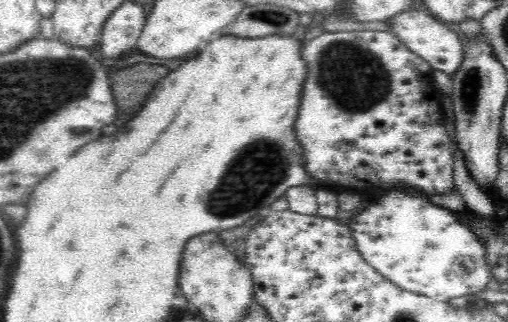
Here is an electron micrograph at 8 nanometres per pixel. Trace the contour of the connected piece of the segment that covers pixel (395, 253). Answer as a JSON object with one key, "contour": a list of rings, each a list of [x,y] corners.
{"contour":[[[414,186],[414,192],[406,193],[404,187],[396,187],[394,190],[390,190],[377,200],[371,200],[371,203],[362,210],[362,212],[351,218],[349,227],[356,243],[358,252],[364,258],[364,261],[368,262],[370,267],[376,270],[376,273],[382,274],[384,278],[388,278],[388,281],[395,283],[401,290],[408,290],[408,292],[422,294],[426,297],[446,302],[463,302],[468,298],[474,298],[475,294],[482,291],[491,289],[492,286],[492,271],[490,271],[490,264],[486,263],[485,246],[479,242],[478,237],[473,233],[471,229],[466,227],[463,223],[456,218],[453,211],[446,207],[432,203],[429,200],[429,196],[422,191],[422,189]]]}

